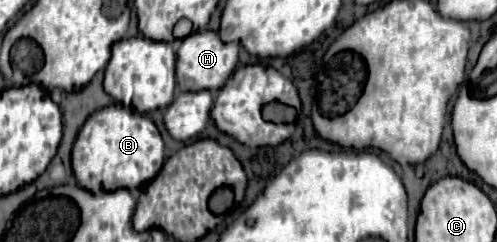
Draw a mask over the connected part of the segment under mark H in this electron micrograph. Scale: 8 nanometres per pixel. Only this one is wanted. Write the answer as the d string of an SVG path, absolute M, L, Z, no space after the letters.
M201 30L189 34L187 38L183 38L183 44L177 52L177 86L181 88L181 92L219 90L233 74L237 66L237 54L239 54L239 42L225 44L221 42L217 32Z

